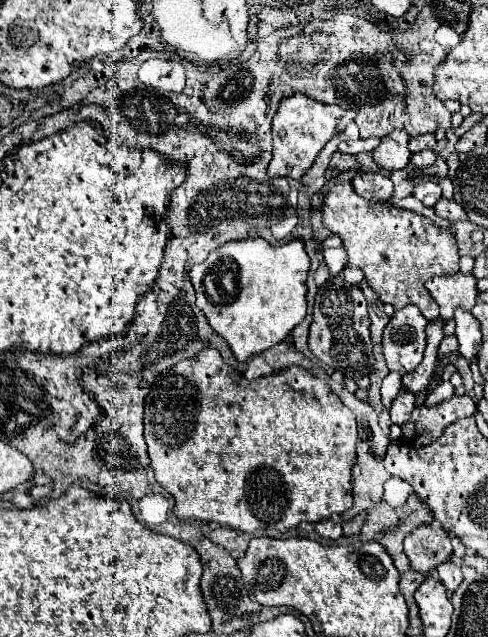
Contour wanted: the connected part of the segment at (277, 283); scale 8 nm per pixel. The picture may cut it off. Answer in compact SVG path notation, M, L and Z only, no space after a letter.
M256 237L218 247L206 261L190 269L190 279L196 289L198 309L242 363L284 341L306 317L308 269L310 259L300 239L272 247Z

